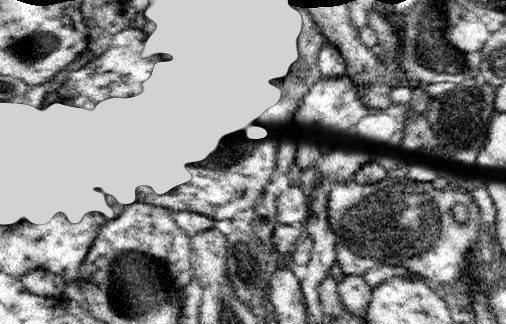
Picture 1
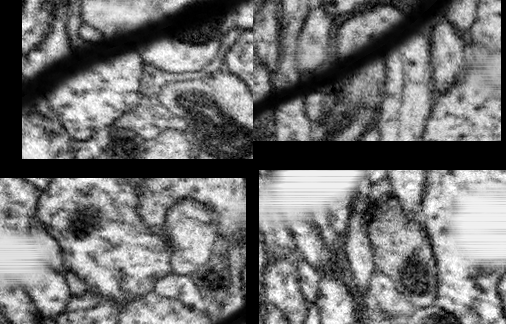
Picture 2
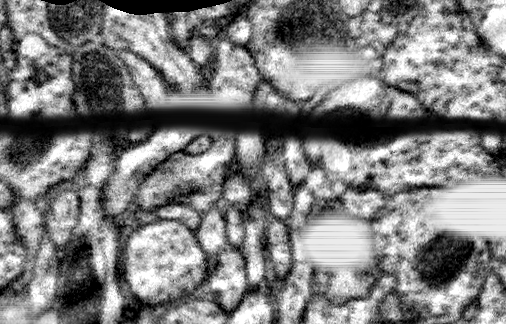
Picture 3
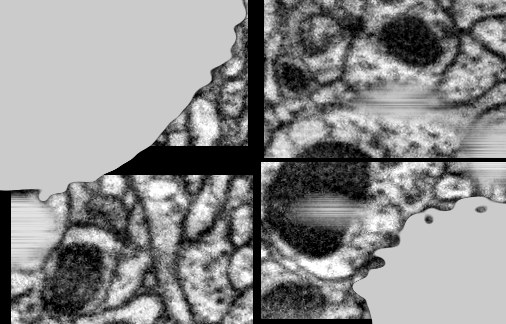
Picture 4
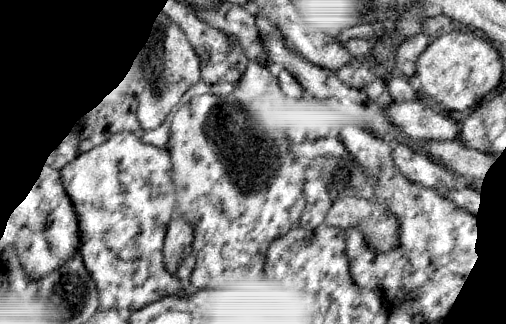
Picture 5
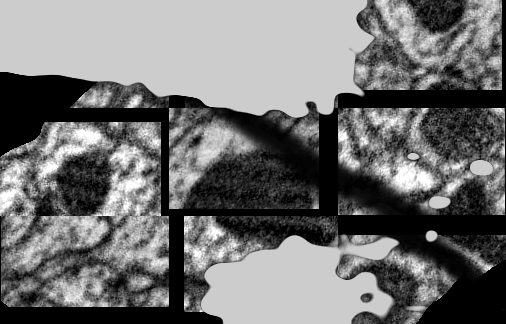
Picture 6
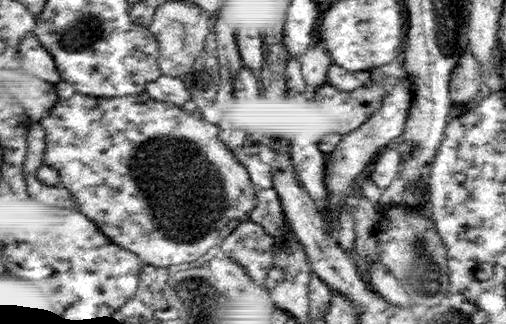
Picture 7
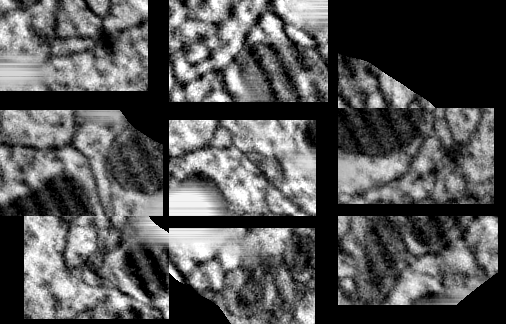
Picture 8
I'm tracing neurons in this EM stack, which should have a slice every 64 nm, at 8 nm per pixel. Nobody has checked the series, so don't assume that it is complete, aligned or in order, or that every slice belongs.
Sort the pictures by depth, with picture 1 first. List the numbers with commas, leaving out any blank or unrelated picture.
1, 8, 6, 4, 3, 7, 2, 5

